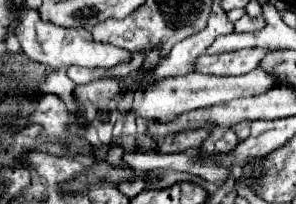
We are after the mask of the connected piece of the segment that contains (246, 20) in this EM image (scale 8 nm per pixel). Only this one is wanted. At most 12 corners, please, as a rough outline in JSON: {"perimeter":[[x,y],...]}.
{"perimeter":[[244,16],[234,26],[236,32],[256,32],[266,26],[264,16]]}

